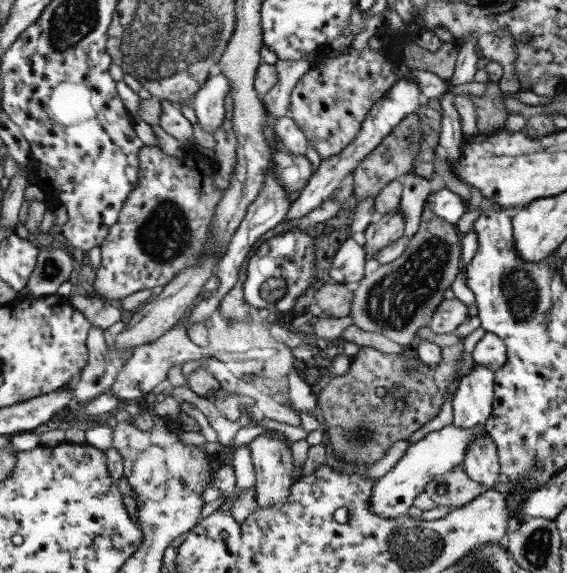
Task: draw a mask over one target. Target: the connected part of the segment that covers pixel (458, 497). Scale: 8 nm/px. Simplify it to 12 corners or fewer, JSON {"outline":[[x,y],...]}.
{"outline":[[460,466],[437,476],[425,494],[455,509],[485,491]]}

